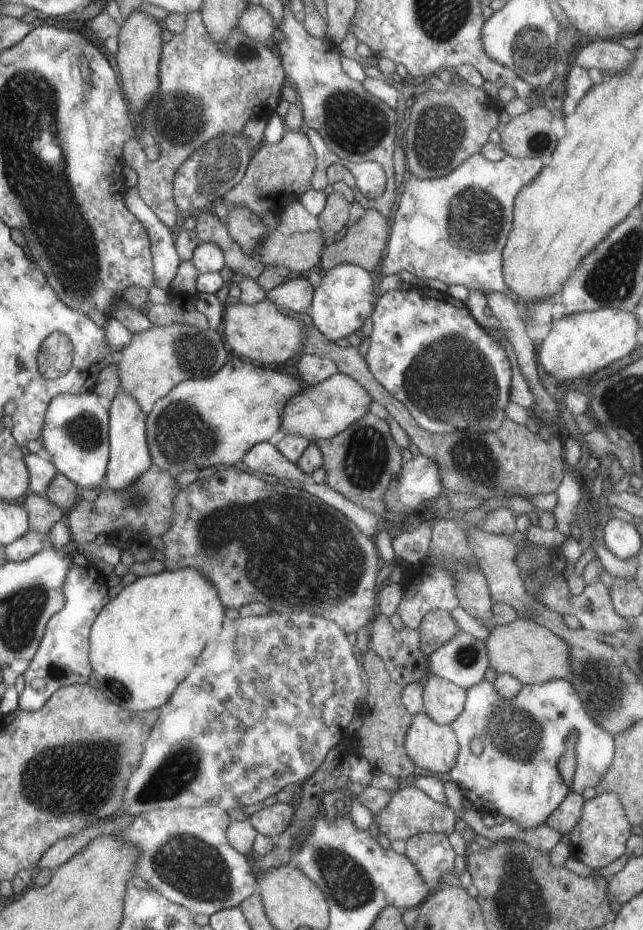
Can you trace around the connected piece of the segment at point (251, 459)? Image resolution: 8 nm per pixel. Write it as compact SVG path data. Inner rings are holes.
M274 441L258 443L244 456L239 466L250 468L258 474L276 476L296 483L311 480L296 463L290 462L277 448Z

